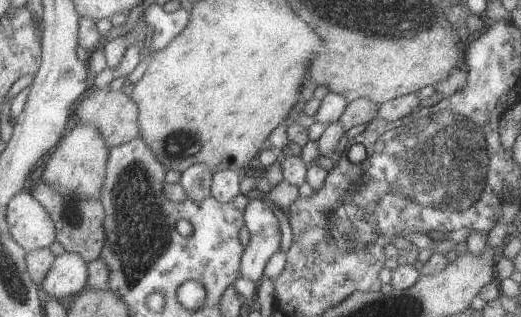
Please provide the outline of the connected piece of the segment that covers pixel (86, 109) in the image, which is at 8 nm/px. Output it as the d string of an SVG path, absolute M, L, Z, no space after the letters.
M112 86L97 90L91 87L85 94L77 111L78 117L83 124L98 126L110 149L132 142L141 136L143 129L140 127L139 105L130 96L120 89L113 89Z

